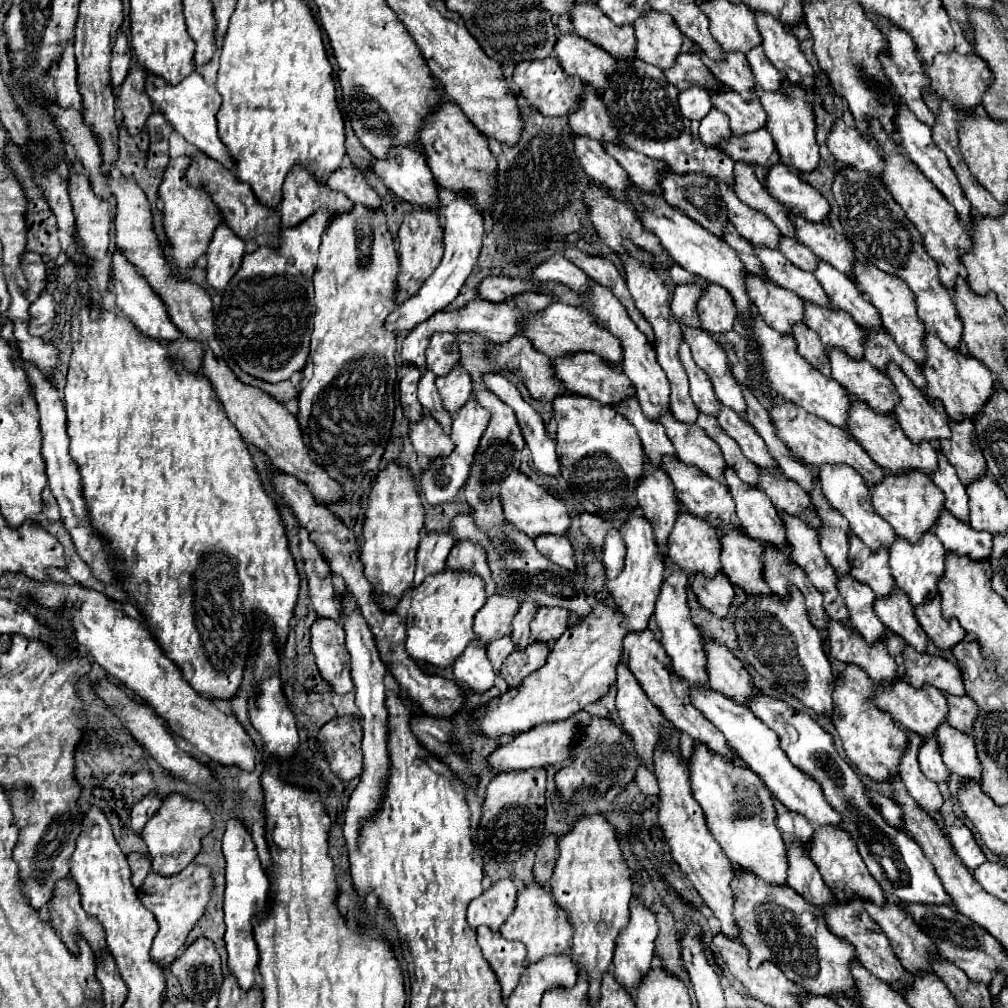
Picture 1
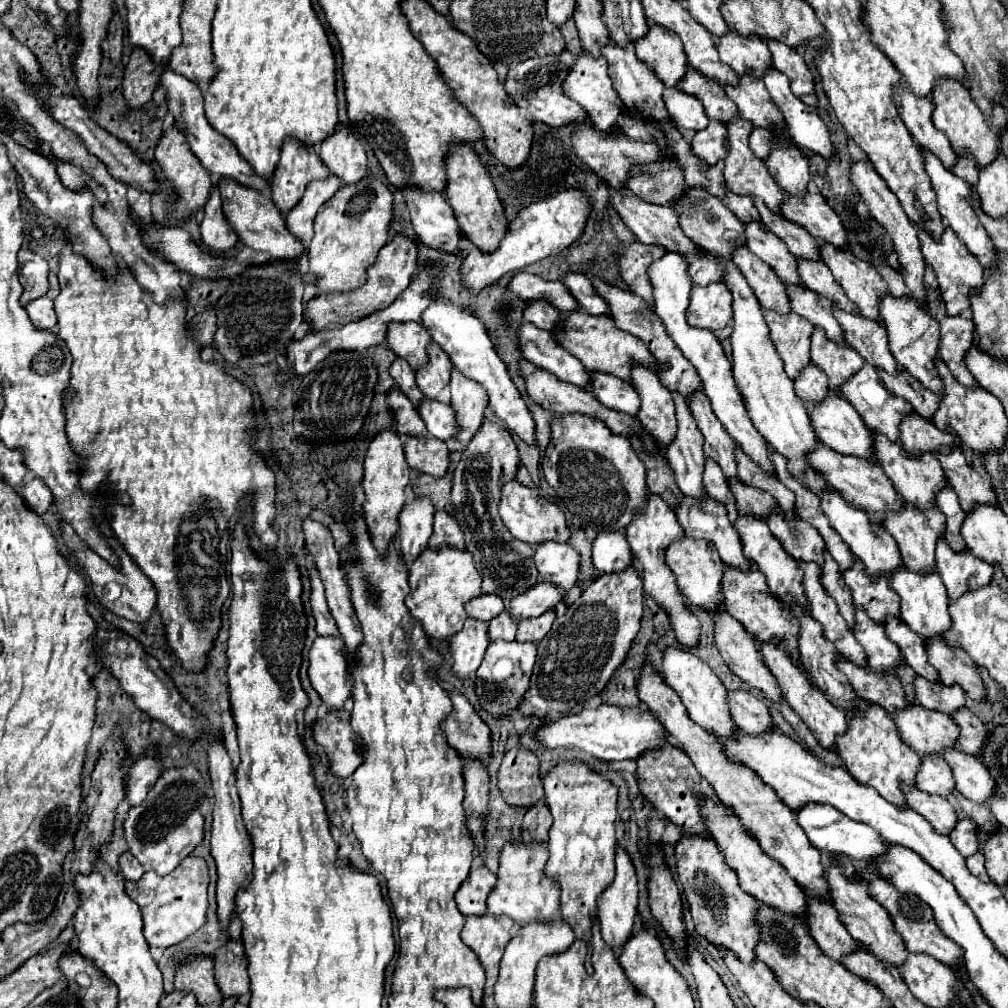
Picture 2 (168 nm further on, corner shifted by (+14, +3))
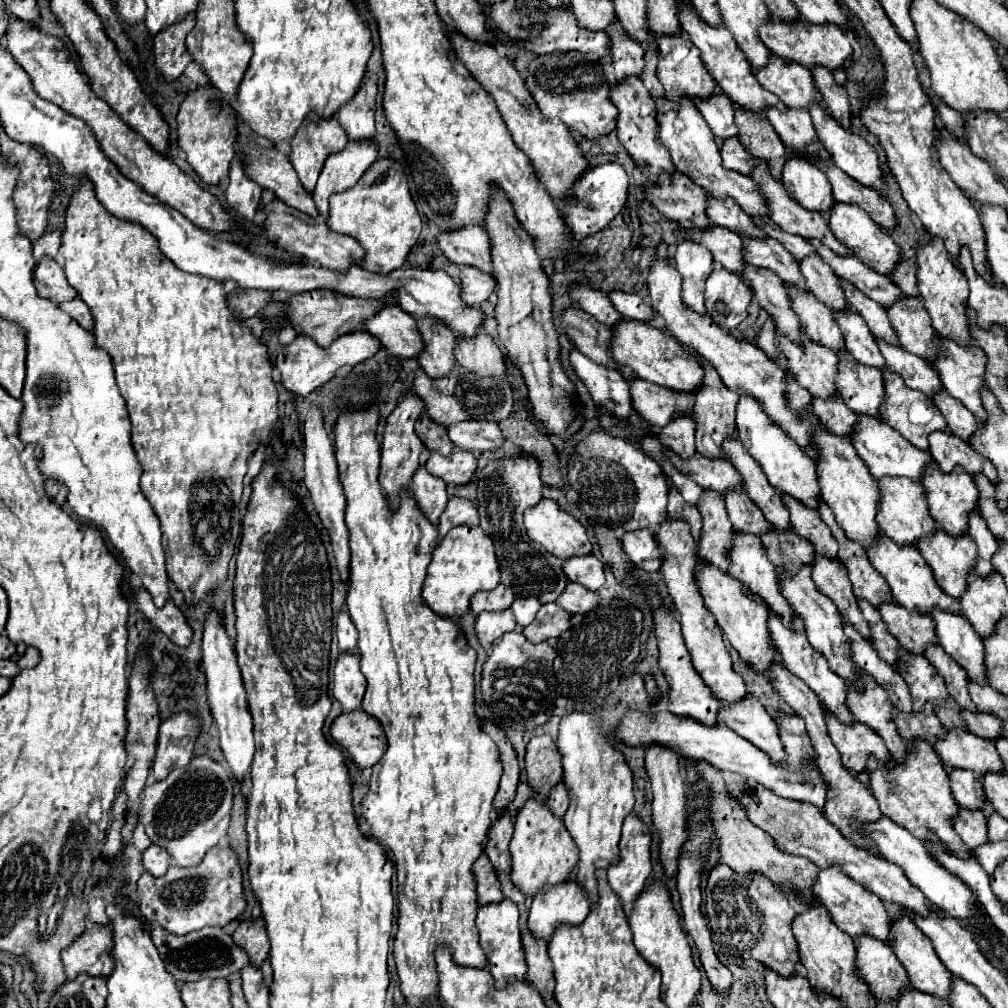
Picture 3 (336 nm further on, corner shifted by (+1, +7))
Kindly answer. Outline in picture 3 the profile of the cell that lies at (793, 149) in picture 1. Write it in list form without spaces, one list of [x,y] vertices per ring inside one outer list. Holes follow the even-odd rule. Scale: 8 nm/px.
[[[787,159],[783,167],[783,185],[787,193],[807,211],[829,213],[835,205],[827,175],[813,167],[807,159]]]

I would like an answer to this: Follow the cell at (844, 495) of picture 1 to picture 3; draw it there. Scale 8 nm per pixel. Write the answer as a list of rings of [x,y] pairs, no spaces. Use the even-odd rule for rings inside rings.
[[[879,535],[879,541],[875,541],[871,551],[869,551],[869,561],[875,565],[875,569],[881,573],[881,577],[889,583],[891,593],[893,593],[895,601],[901,607],[917,609],[923,615],[929,615],[933,609],[941,609],[941,611],[949,611],[949,613],[955,613],[955,615],[963,615],[963,609],[959,607],[959,599],[947,595],[935,583],[935,579],[931,575],[931,569],[927,567],[925,559],[919,555],[917,549],[899,547],[891,539],[887,539],[885,535]],[[919,601],[923,601],[923,603],[919,603]]]

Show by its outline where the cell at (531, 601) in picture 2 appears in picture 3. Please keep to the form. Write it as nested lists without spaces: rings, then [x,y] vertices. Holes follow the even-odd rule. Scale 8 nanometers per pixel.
[[[567,583],[563,595],[557,599],[557,603],[563,609],[567,609],[569,613],[581,613],[581,615],[597,611],[601,605],[599,595],[595,591],[587,593],[587,589],[579,583]]]

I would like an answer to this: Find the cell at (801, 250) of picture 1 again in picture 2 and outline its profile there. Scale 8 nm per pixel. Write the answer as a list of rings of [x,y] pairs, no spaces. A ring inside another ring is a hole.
[[[796,259],[798,261],[798,275],[806,287],[812,291],[818,291],[820,295],[826,295],[830,301],[840,303],[844,311],[858,311],[850,299],[846,299],[842,287],[834,281],[830,269],[822,261],[812,261],[812,259]]]

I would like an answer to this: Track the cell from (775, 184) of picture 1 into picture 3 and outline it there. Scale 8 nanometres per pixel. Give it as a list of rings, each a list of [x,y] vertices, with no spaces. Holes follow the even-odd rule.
[[[835,203],[833,211],[829,215],[829,227],[839,241],[843,241],[843,243],[847,243],[847,247],[851,247],[855,257],[859,257],[867,267],[871,267],[873,271],[877,271],[881,275],[889,277],[903,257],[903,251],[899,249],[899,245],[895,245],[895,241],[889,237],[889,233],[883,233],[883,229],[857,205]]]

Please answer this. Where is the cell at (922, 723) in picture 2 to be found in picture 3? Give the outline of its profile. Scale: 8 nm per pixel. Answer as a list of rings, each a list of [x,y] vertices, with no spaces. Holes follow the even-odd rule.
[[[951,729],[947,731],[947,737],[937,741],[935,747],[941,761],[949,763],[957,769],[967,769],[977,775],[987,773],[1003,773],[1003,761],[995,749],[993,741],[979,739],[977,735],[963,731],[963,729]]]

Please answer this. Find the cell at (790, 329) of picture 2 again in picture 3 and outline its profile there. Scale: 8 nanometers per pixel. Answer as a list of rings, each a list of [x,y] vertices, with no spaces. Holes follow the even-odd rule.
[[[779,337],[781,351],[787,357],[787,369],[797,379],[797,383],[811,393],[811,397],[831,399],[837,395],[837,355],[827,351],[827,347],[819,347],[803,337],[805,349],[791,343],[787,337]]]

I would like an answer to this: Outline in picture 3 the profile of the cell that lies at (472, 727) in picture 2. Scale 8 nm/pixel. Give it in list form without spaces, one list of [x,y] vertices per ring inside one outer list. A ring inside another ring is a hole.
[[[483,721],[481,727],[497,743],[497,747],[501,751],[501,759],[503,759],[503,777],[501,777],[499,791],[497,791],[495,801],[493,801],[497,813],[501,815],[513,803],[513,797],[515,797],[515,791],[517,791],[517,783],[519,783],[517,753],[513,749],[511,741],[505,737],[505,733],[499,727],[495,727],[493,721]]]

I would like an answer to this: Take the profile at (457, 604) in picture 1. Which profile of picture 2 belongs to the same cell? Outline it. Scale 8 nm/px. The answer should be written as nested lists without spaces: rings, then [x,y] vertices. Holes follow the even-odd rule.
[[[442,547],[442,551],[426,549],[412,565],[410,565],[410,593],[406,597],[406,607],[410,615],[420,621],[424,633],[432,641],[448,641],[456,635],[464,621],[468,619],[464,611],[464,603],[482,595],[480,575],[470,559],[468,551],[454,551],[454,547]]]

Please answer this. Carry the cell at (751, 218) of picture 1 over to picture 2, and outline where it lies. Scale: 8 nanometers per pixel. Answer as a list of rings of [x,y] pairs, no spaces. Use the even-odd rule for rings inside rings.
[[[758,221],[744,223],[744,235],[746,235],[746,247],[754,255],[758,255],[764,263],[768,263],[782,281],[802,283],[794,267],[794,255],[790,255],[782,239],[778,239],[772,231],[764,229]]]

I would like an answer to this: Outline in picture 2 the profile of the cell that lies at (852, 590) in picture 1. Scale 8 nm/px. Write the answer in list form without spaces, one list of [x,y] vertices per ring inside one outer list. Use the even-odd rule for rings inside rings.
[[[854,607],[854,635],[866,653],[870,667],[896,667],[900,663],[898,645],[892,643],[882,623],[870,619],[862,607]]]

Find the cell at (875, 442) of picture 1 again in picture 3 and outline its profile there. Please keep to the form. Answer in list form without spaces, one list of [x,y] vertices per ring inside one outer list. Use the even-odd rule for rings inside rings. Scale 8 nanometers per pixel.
[[[931,463],[931,467],[927,469],[927,475],[923,477],[923,487],[925,487],[925,493],[927,493],[927,501],[929,501],[929,511],[931,511],[931,517],[939,523],[939,527],[943,527],[945,533],[953,535],[953,537],[959,537],[959,535],[965,535],[967,533],[967,519],[969,519],[969,513],[971,511],[977,511],[979,509],[979,489],[973,481],[971,475],[967,475],[965,471],[953,471],[951,475],[943,475],[935,463]]]

